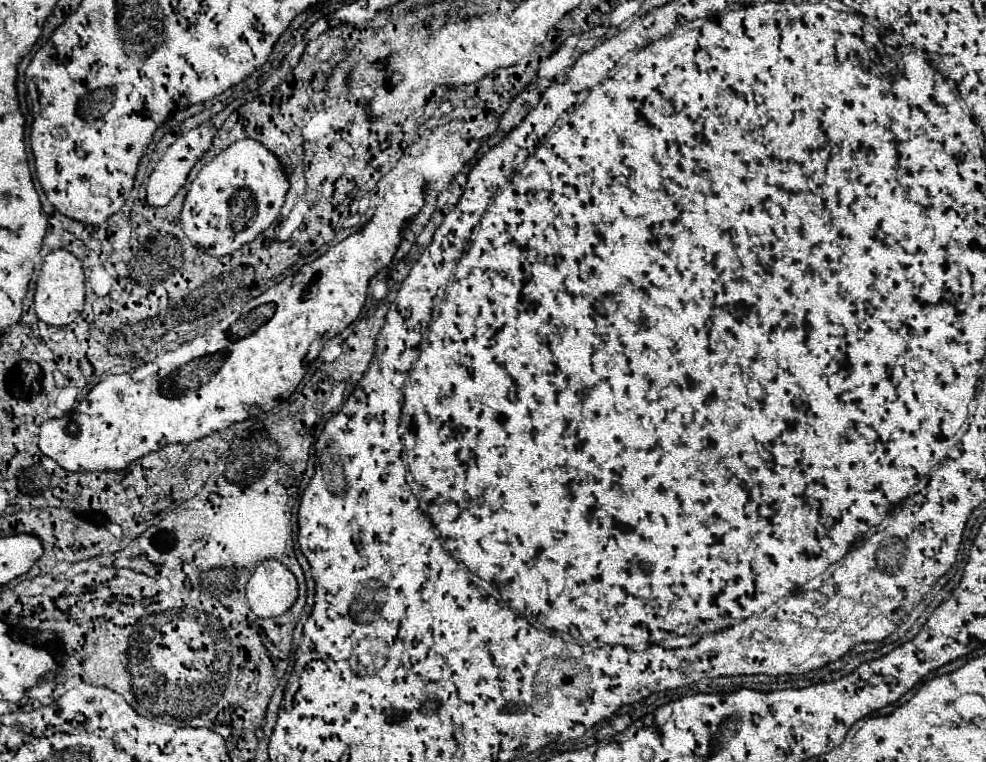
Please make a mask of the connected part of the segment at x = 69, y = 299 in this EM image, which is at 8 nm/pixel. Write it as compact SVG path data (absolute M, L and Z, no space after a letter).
M53 249L45 257L43 267L37 275L33 299L35 299L35 313L43 323L51 327L63 327L73 323L81 315L85 301L85 275L81 261L65 249Z

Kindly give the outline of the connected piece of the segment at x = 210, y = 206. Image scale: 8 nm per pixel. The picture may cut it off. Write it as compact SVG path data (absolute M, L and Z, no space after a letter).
M253 139L235 141L213 155L191 181L181 211L181 227L193 247L205 249L213 257L231 255L275 223L289 187L273 151Z

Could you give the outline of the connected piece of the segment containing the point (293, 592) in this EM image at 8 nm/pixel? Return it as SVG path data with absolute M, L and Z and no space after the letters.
M263 561L247 583L249 609L263 619L277 617L297 599L297 583L293 573L279 561Z

